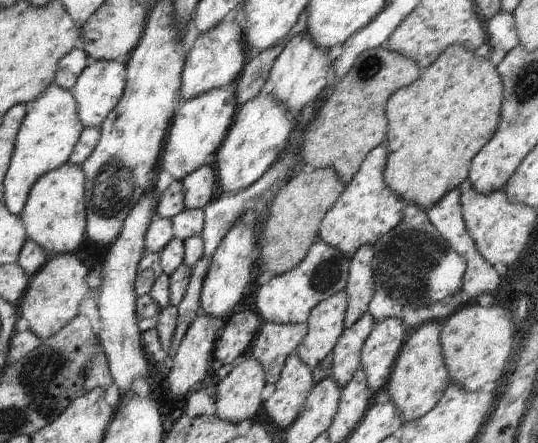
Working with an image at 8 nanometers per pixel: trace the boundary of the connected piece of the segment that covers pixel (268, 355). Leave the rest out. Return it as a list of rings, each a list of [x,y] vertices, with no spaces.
[[[263,322],[249,354],[256,358],[266,370],[267,383],[278,383],[287,359],[308,335],[306,324],[275,324]]]

